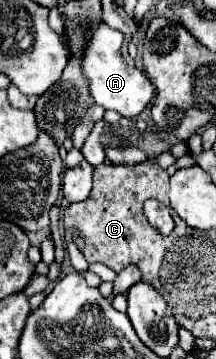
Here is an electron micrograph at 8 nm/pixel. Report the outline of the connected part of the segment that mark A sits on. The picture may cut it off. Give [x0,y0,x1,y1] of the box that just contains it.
[83,24,155,116]

